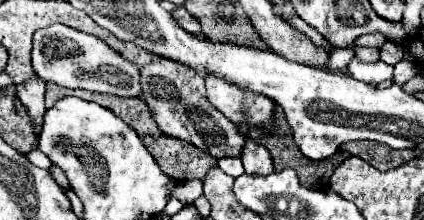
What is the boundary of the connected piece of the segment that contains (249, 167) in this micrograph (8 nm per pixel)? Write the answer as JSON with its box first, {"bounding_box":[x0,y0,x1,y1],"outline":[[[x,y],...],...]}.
{"bounding_box":[241,135,275,175],"outline":[[[245,135],[243,151],[241,151],[241,161],[243,161],[247,175],[269,175],[275,171],[267,149],[247,135]]]}

